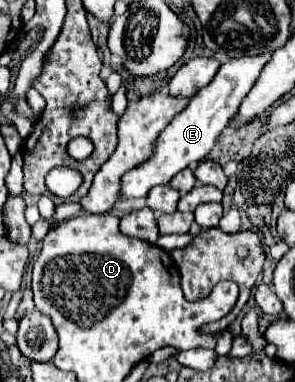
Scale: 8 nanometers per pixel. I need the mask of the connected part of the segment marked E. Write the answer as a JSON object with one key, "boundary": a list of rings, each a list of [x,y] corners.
{"boundary":[[[268,54],[264,56],[242,56],[232,58],[222,64],[214,80],[202,88],[190,104],[184,108],[182,114],[174,116],[174,120],[162,130],[162,136],[158,136],[154,144],[154,156],[146,160],[146,164],[140,164],[138,168],[126,172],[122,176],[122,196],[120,200],[128,198],[146,198],[148,192],[158,184],[168,184],[178,172],[188,168],[194,162],[204,160],[210,150],[216,146],[222,130],[228,126],[228,122],[234,118],[234,112],[238,112],[244,96],[250,92],[252,84],[256,82],[260,70],[270,60]]]}

